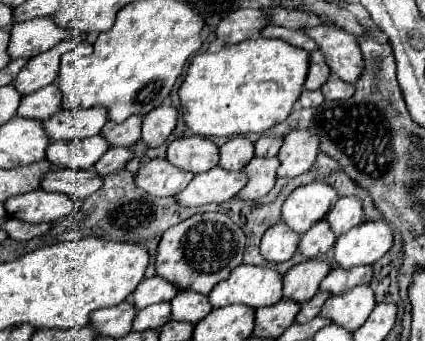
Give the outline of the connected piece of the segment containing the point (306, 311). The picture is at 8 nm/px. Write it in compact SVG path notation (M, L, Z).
M317 292L309 302L305 302L301 306L301 312L297 314L297 322L309 322L309 320L313 320L321 312L321 306L327 300L327 296L329 296L329 292Z

